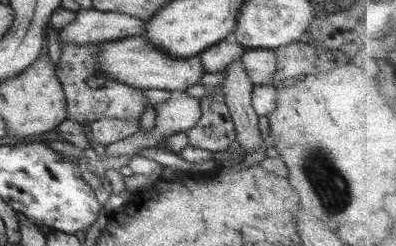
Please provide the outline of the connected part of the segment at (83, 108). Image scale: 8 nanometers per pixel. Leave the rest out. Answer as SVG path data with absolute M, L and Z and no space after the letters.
M103 43L85 44L85 46L77 46L77 44L63 44L61 65L56 71L59 81L61 81L62 89L65 93L67 101L67 120L75 120L82 125L86 122L93 122L95 120L103 118L119 118L120 120L137 120L143 115L143 111L147 107L152 106L147 100L147 96L143 94L143 89L135 88L135 86L129 86L129 84L123 84L123 82L117 82L108 75L103 75L100 71L96 70L96 51Z

